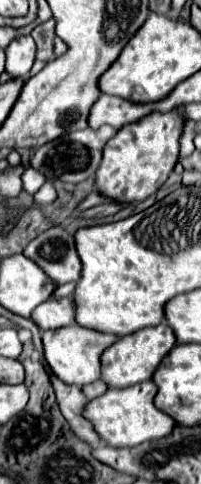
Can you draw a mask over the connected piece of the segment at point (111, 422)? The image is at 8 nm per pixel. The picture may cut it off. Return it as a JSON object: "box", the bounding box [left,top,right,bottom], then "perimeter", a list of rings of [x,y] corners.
{"box":[86,381,176,447],"perimeter":[[[142,381],[126,389],[110,387],[102,397],[86,405],[86,417],[92,421],[98,435],[112,447],[134,447],[144,441],[162,439],[172,433],[172,429],[176,427],[176,421],[154,405],[156,393],[158,393],[158,387],[154,385],[154,381]]]}

